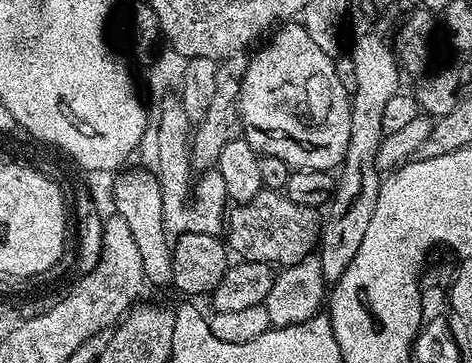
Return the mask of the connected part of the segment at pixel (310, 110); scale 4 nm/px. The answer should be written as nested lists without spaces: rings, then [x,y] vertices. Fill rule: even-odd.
[[[300,23],[283,24],[274,35],[254,58],[251,56],[246,62],[238,96],[242,136],[259,155],[284,159],[291,170],[337,170],[348,150],[351,96],[344,91],[343,84],[336,76],[335,58],[324,55],[324,51],[320,51],[320,47],[308,39],[308,31],[304,31]]]

